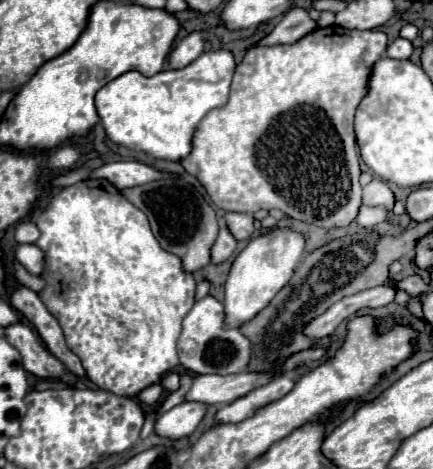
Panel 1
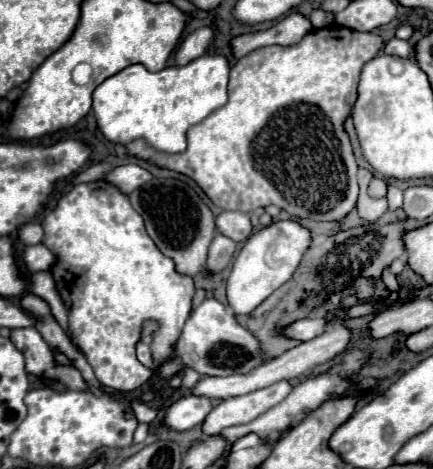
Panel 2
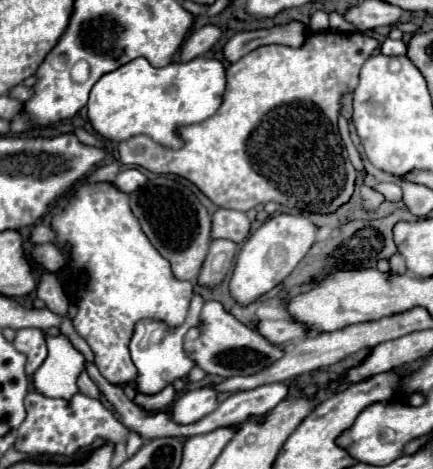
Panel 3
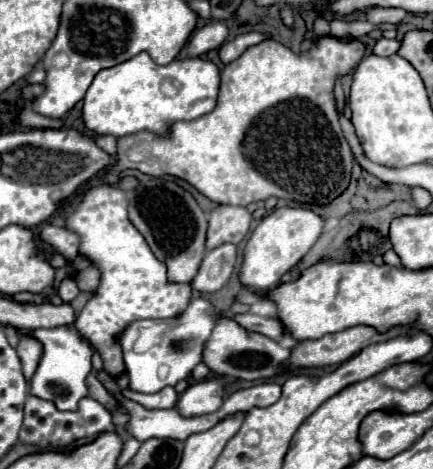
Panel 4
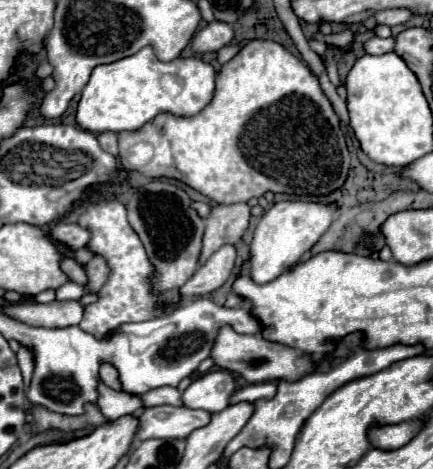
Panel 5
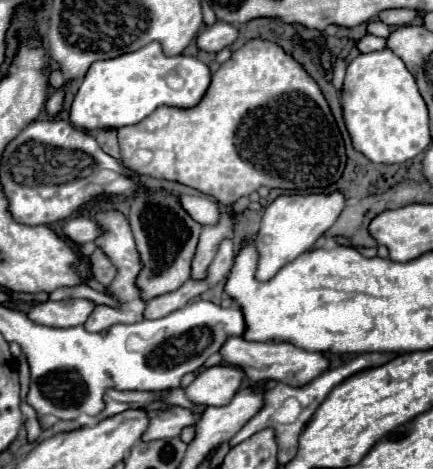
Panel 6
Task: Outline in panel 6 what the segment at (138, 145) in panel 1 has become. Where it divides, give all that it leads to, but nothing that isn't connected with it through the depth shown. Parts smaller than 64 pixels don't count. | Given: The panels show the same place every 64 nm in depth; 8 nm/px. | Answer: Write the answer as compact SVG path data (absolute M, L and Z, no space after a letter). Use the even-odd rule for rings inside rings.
M160 42L116 56L112 60L94 62L72 100L70 124L80 130L122 128L140 122L158 106L192 108L200 102L210 86L210 70L194 56L164 56Z

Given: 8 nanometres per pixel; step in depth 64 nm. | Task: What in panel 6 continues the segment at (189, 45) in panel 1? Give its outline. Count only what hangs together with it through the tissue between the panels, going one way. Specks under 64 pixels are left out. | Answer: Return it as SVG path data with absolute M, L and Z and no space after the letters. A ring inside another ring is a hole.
M216 22L214 26L210 28L204 28L196 42L198 42L198 48L200 50L206 50L206 52L220 52L222 48L234 44L238 40L238 28L232 26L232 24L226 24L226 22Z

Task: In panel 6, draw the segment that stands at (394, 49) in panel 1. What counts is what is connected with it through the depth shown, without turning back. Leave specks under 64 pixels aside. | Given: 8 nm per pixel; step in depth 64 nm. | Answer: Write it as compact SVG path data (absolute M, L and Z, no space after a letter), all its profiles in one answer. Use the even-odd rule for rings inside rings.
M366 34L364 38L358 40L356 48L358 48L360 52L372 52L372 50L382 50L384 44L386 44L384 38L378 38L378 36L370 36L370 34Z

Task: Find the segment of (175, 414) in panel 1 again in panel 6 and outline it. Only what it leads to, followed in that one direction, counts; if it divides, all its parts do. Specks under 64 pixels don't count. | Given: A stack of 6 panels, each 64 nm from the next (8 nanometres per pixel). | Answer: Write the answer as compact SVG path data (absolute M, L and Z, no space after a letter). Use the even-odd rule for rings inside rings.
M218 364L204 368L196 380L186 388L186 396L204 406L224 406L232 400L232 396L238 392L244 370L230 366L230 364Z

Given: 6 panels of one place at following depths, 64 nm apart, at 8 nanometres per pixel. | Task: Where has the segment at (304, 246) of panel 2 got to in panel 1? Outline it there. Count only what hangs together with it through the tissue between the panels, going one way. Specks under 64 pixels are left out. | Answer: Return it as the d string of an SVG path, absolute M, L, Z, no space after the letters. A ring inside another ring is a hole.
M274 228L256 238L252 238L246 248L232 262L228 280L226 280L226 326L238 328L242 322L254 318L272 298L274 294L288 284L294 274L298 260L304 254L306 238L300 232L290 228Z

